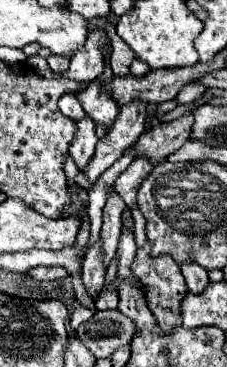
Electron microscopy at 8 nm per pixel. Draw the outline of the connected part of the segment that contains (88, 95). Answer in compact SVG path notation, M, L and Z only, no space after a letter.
M105 47L105 71L101 73L101 77L97 77L97 81L93 81L83 93L77 95L85 113L93 117L93 123L103 125L107 131L111 129L111 123L117 119L119 113L119 107L109 93L111 79L113 71L109 67L109 47Z

